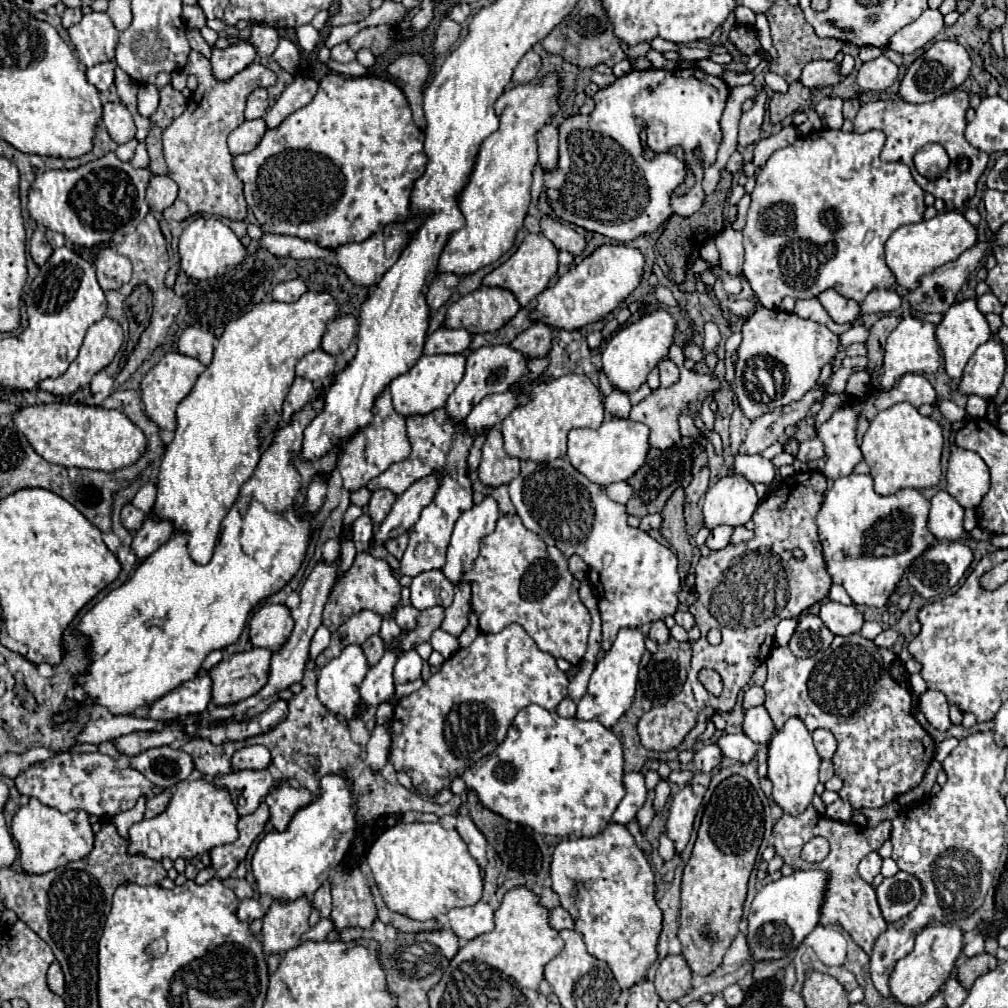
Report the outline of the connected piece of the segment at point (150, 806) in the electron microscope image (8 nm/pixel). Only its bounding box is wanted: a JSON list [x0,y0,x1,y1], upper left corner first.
[145,790,169,818]

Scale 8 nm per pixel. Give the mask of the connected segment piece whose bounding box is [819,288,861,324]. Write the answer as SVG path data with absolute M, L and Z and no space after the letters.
M831 288L821 292L819 302L823 304L823 308L831 316L831 320L837 324L851 324L861 312L859 304L853 304L853 300L845 300L841 294L833 292Z

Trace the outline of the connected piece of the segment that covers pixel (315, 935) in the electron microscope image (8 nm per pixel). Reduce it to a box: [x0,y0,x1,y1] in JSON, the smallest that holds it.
[301,918,333,942]

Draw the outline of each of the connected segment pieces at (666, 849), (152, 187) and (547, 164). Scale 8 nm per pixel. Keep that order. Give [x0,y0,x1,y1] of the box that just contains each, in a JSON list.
[[659,834,675,860],[147,176,179,212],[537,122,557,170]]

